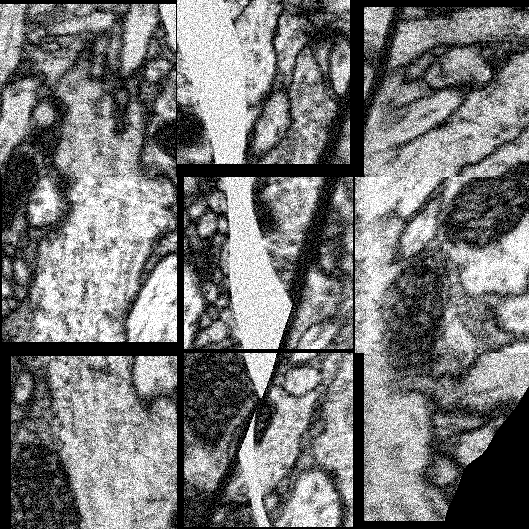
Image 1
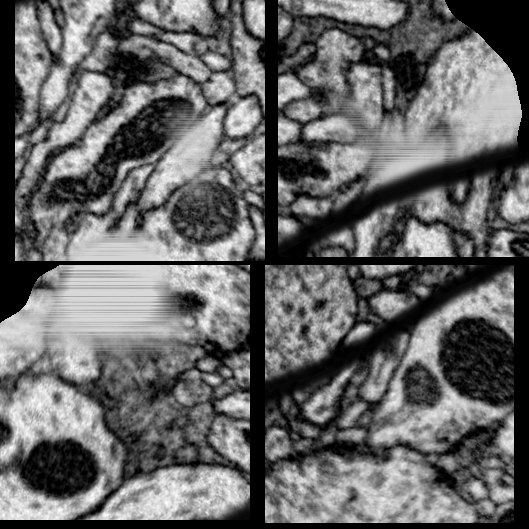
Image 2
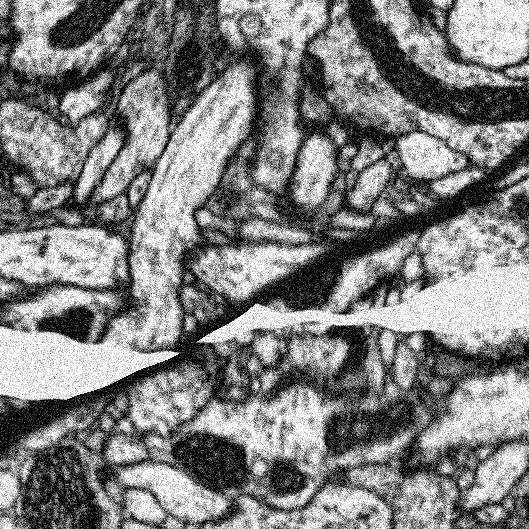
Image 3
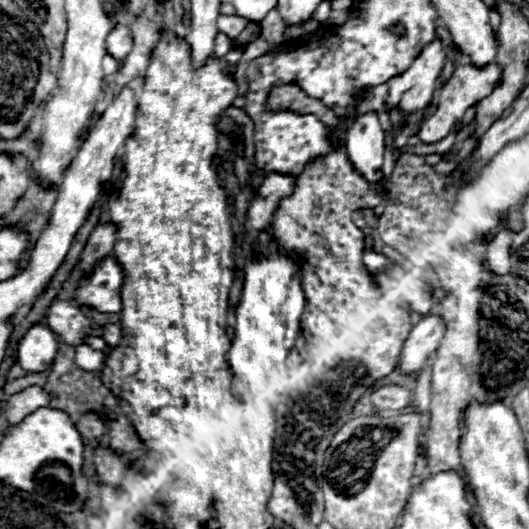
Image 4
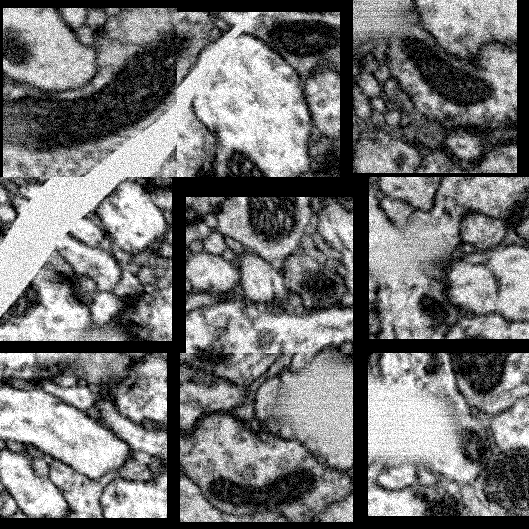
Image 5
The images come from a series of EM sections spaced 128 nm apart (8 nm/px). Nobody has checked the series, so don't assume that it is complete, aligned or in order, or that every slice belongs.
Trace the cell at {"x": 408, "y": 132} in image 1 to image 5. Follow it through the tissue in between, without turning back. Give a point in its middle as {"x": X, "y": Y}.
{"x": 262, "y": 282}

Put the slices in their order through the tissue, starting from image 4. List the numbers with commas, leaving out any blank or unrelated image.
4, 1, 2, 3, 5

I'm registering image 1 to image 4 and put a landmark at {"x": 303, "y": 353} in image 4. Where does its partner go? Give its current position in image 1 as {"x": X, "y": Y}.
{"x": 219, "y": 302}

